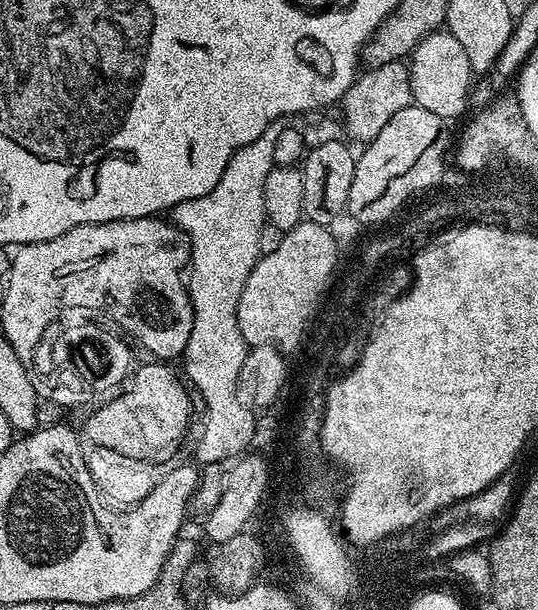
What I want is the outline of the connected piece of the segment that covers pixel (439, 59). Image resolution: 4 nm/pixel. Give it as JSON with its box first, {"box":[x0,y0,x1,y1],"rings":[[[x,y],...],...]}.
{"box":[410,31,474,119],"rings":[[[437,31],[426,35],[416,44],[410,54],[410,83],[412,99],[426,111],[445,119],[456,117],[468,105],[468,88],[472,85],[474,74],[462,43],[447,31]]]}

